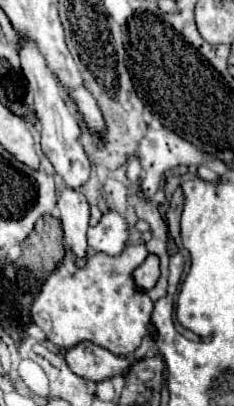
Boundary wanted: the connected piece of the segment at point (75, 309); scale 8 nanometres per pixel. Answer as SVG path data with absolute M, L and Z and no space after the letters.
M129 244L119 256L109 256L105 252L87 254L85 266L79 266L75 254L67 250L33 300L31 320L45 332L47 340L61 350L89 340L117 356L131 354L149 332L149 318L153 312L153 302L133 280L135 268L145 262L147 254L143 244Z

